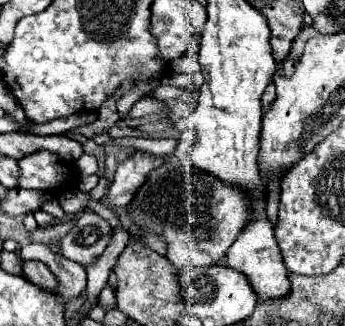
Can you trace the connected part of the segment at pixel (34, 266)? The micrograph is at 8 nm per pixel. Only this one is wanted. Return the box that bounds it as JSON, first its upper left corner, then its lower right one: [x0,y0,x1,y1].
[24,261,58,293]

